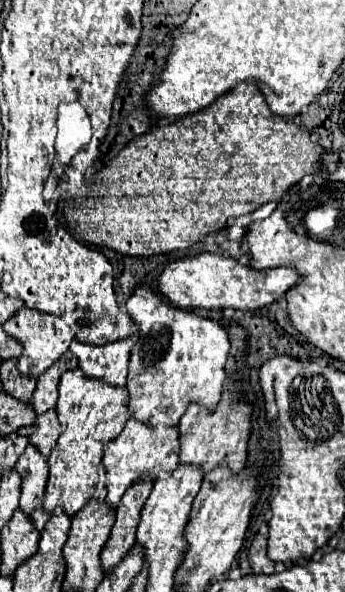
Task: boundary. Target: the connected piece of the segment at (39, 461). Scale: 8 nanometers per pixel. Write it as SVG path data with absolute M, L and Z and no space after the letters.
M28 445L26 451L20 455L16 469L22 477L22 497L20 509L28 513L38 529L44 529L50 513L42 507L44 489L48 481L48 459L36 449L36 445Z

